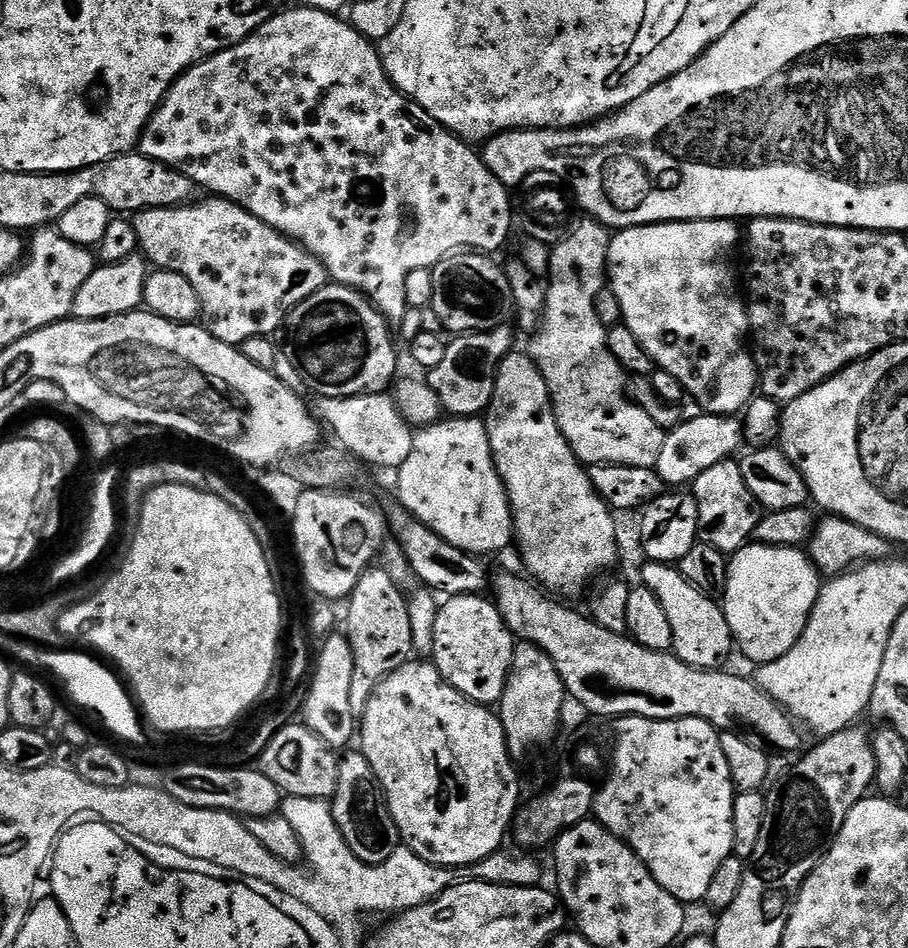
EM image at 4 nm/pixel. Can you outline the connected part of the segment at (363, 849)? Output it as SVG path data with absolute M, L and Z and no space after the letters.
M359 750L345 751L339 757L339 762L336 792L330 797L334 822L350 850L363 864L385 864L401 847L402 841L398 826L388 809L388 802L384 799L380 780L364 753Z

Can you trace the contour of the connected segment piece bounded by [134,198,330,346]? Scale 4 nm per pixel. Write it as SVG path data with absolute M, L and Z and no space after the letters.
M223 198L197 199L180 205L179 208L148 208L137 212L134 223L138 230L140 252L146 257L153 269L182 274L194 286L198 294L203 327L214 338L239 346L255 336L271 337L285 327L288 315L304 304L325 284L330 277L324 263L310 254L301 244L289 236L274 230L242 205Z

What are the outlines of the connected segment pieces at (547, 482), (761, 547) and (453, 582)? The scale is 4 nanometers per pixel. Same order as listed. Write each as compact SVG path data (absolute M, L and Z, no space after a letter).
M513 350L500 363L494 398L488 404L486 423L496 469L512 503L514 540L517 545L520 543L520 556L528 567L527 575L553 593L565 592L572 596L582 591L595 572L606 571L616 560L616 520L612 517L615 515L608 503L594 490L585 465L580 463L561 434L546 378L531 355L524 353L523 356L519 350Z
M749 542L731 553L722 607L738 652L746 659L753 660L753 665L756 666L782 658L782 654L789 652L794 642L798 642L802 630L806 630L806 622L814 610L821 587L821 573L817 572L816 565L807 551Z
M408 523L412 524L401 530L399 543L402 545L404 556L408 559L411 575L415 579L417 576L424 583L421 585L425 589L435 590L437 593L444 592L445 597L450 597L479 596L489 587L490 572L488 576L487 570L480 565L483 563L471 552L463 552L458 550L458 546L450 546L450 542L434 534L434 530L430 530L422 523Z

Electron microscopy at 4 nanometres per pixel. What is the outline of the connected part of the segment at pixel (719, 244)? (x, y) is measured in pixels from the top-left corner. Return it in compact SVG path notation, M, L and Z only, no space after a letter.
M673 220L667 224L643 224L637 228L621 228L608 242L608 274L612 292L618 298L618 306L622 306L623 324L631 330L634 338L642 342L646 354L650 354L653 365L657 369L674 374L678 382L682 382L685 393L693 396L701 404L705 413L713 416L731 416L743 413L750 401L758 392L758 373L756 362L750 348L750 329L748 326L748 305L743 299L736 297L736 272L732 269L732 247L741 243L742 232L730 220Z

